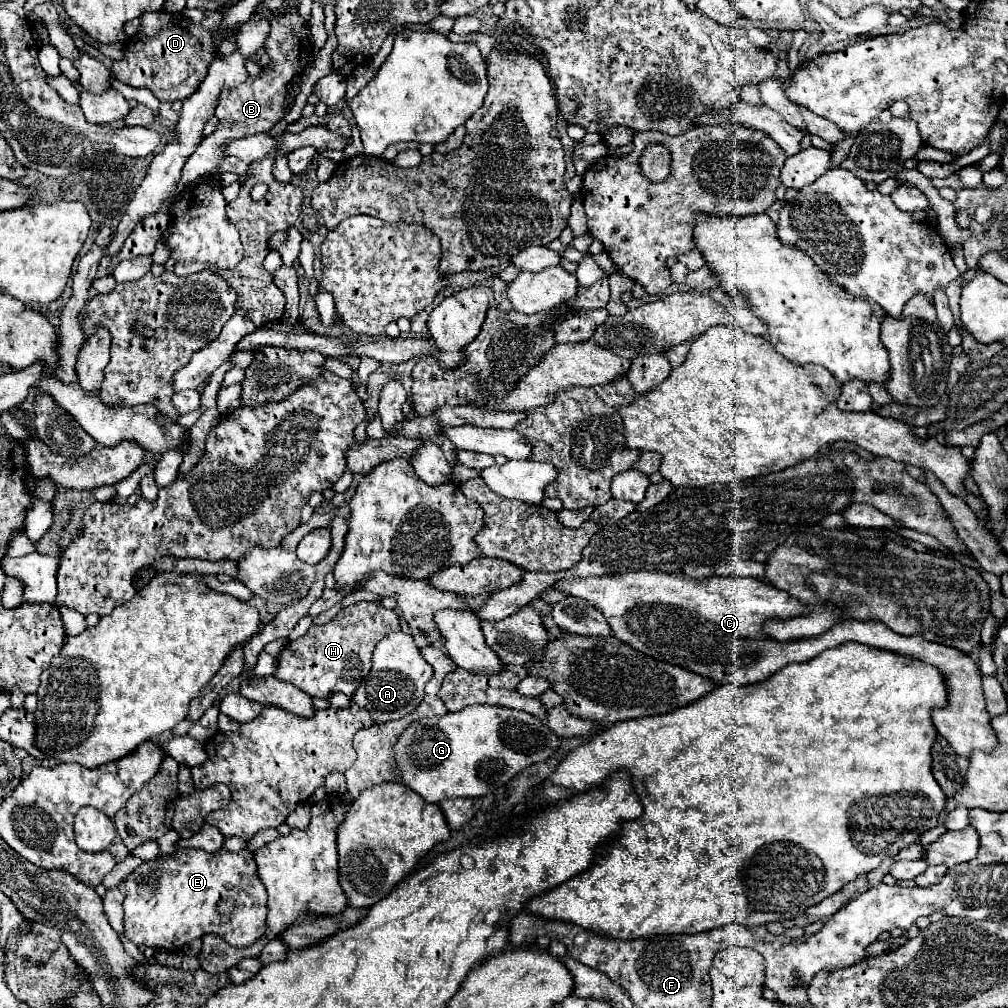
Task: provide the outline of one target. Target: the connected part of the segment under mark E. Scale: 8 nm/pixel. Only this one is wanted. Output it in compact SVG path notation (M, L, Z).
M177 849L175 855L167 859L145 861L135 869L123 883L121 891L125 893L125 935L135 945L145 945L155 951L181 951L193 939L201 939L207 933L219 935L235 949L253 945L265 933L267 917L267 893L261 881L257 879L257 863L253 853L243 849L241 853L207 853L201 849Z

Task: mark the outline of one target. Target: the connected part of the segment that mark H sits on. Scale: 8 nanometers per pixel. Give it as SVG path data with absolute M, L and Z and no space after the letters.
M359 601L341 609L333 621L311 625L301 639L291 641L277 657L275 677L279 681L293 683L301 691L319 699L329 699L333 693L353 695L359 681L371 669L375 645L393 631L399 631L399 615L393 609L385 609L379 603Z

